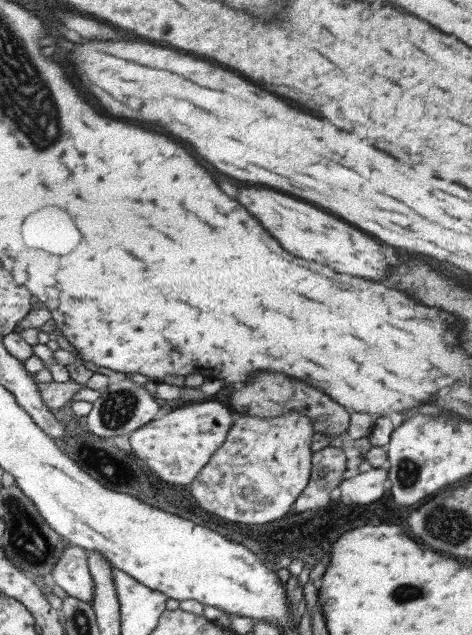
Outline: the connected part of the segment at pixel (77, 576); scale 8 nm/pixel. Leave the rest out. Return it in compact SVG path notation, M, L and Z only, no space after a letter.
M66 545L48 580L64 590L69 597L92 606L93 579L88 571L83 548Z

